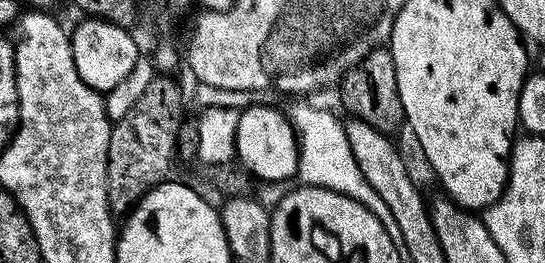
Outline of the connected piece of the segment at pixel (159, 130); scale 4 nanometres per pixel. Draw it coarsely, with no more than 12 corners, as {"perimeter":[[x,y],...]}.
{"perimeter":[[169,74],[109,129],[107,192],[128,213],[166,183],[185,100]]}

